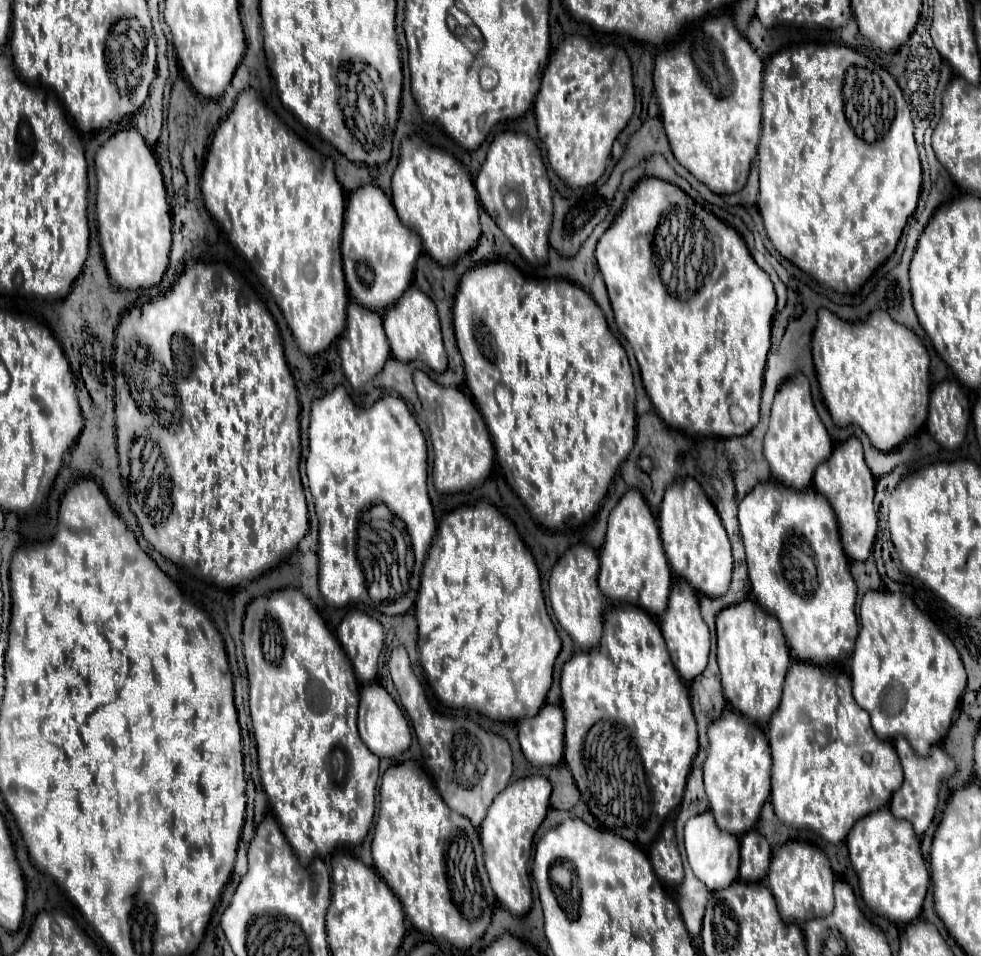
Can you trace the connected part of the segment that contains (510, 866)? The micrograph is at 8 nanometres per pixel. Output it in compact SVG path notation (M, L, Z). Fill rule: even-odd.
M528 776L510 782L508 788L492 802L482 826L480 842L484 848L484 862L490 876L492 890L498 902L510 914L522 916L532 906L532 888L528 880L528 860L532 854L534 832L546 818L550 808L550 780L544 776Z

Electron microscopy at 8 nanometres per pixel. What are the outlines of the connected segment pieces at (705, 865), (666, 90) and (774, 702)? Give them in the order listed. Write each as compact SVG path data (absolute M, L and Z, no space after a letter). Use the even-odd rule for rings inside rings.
M710 812L698 814L686 822L684 846L686 846L686 856L694 876L700 878L710 890L720 890L724 886L730 886L734 880L738 880L738 864L740 864L738 836L718 830L714 816Z
M728 14L706 18L692 32L688 32L682 42L678 42L674 48L664 50L664 52L660 52L656 56L656 62L654 62L654 92L656 92L656 98L658 98L660 110L662 110L662 122L664 122L664 130L666 130L666 136L670 140L672 152L674 152L676 160L686 170L690 170L700 182L704 182L716 194L732 194L732 192L738 192L746 184L746 178L748 178L748 172L750 172L750 164L752 164L752 160L756 156L758 138L760 138L760 94L762 94L763 74L764 61L760 60L760 56L756 54L756 48L738 32L738 28L734 26L734 22L732 22L732 18Z
M742 600L716 616L716 634L720 680L726 700L758 726L766 726L772 712L780 706L782 686L790 666L790 650L778 626L778 618L766 614L756 602Z

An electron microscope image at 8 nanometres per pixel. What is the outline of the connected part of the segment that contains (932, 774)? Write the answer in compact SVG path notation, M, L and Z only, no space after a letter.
M898 738L894 742L894 746L896 746L896 752L898 752L900 762L902 762L904 784L900 786L900 790L896 790L892 794L890 810L896 818L908 820L914 826L916 834L922 836L932 822L934 808L936 808L936 802L938 802L940 782L956 772L956 762L940 746L934 746L934 750L930 750L930 758L918 758L918 754L914 754L914 750L910 750L910 742L906 742L906 738Z

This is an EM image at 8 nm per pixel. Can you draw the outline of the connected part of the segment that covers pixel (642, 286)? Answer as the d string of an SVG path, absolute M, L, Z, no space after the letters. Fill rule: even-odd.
M644 176L630 196L626 198L626 204L622 212L616 216L614 224L602 234L596 246L596 264L598 270L606 282L608 296L614 308L614 318L618 324L618 330L624 334L628 344L632 346L636 360L640 364L642 372L642 382L644 388L658 412L658 416L672 428L684 430L686 434L702 434L702 436L722 436L722 438L732 438L732 436L744 436L748 434L756 424L758 424L758 410L760 410L760 392L762 392L762 376L766 368L766 358L770 350L770 328L772 328L772 316L776 308L776 294L774 294L774 284L770 282L768 274L754 262L752 254L748 252L748 246L744 238L718 220L716 216L702 216L698 222L700 226L696 228L696 202L678 186L654 178L654 176Z

